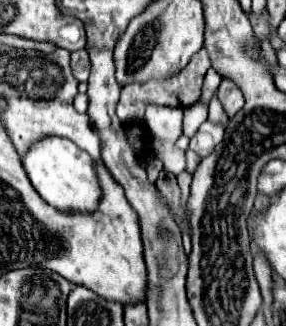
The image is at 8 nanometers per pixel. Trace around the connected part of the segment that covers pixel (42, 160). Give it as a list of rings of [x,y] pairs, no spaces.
[[[43,137],[31,145],[27,153],[21,155],[23,169],[35,187],[35,191],[55,209],[71,209],[71,211],[95,211],[99,205],[101,189],[97,183],[95,161],[75,147],[71,141],[63,137]]]

